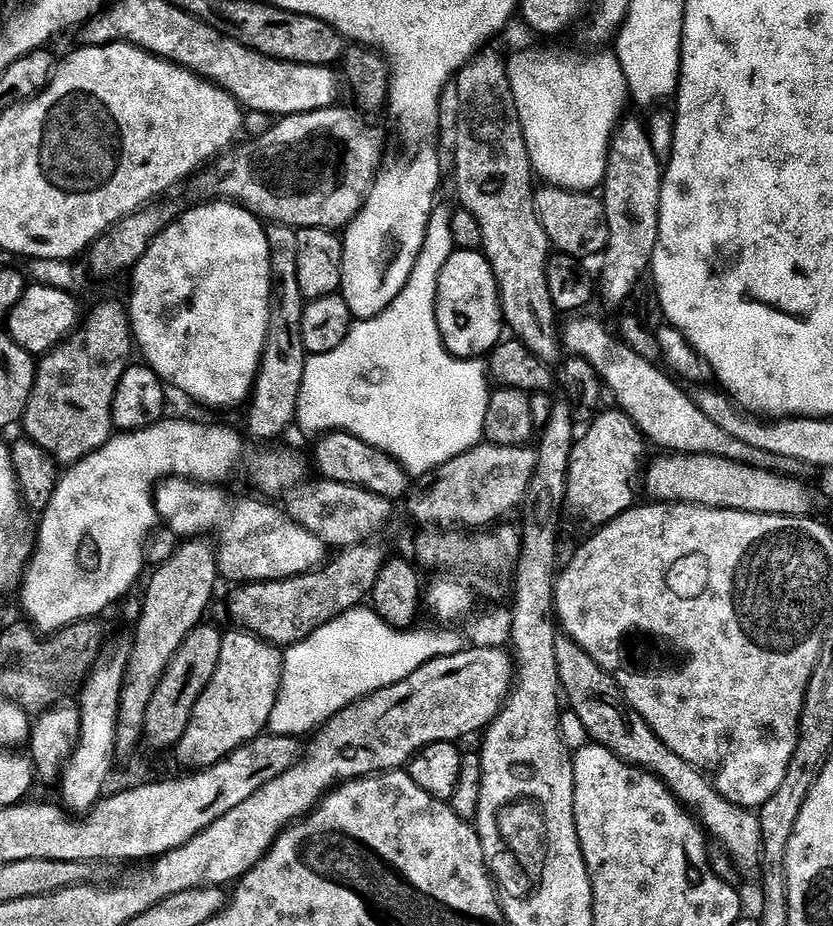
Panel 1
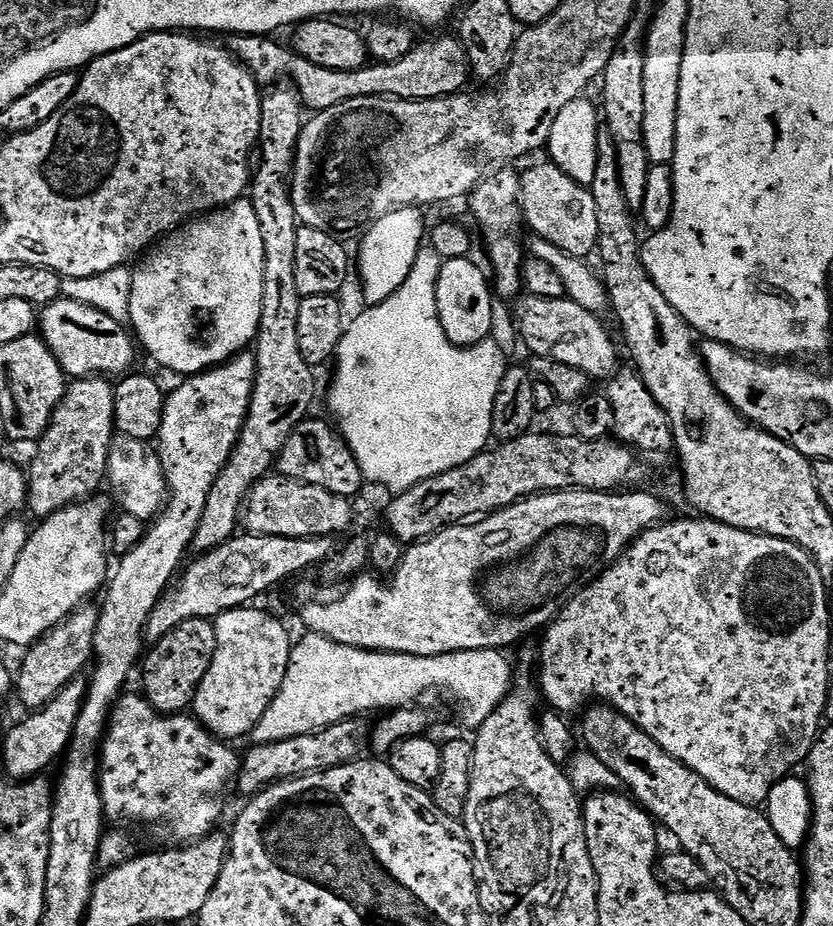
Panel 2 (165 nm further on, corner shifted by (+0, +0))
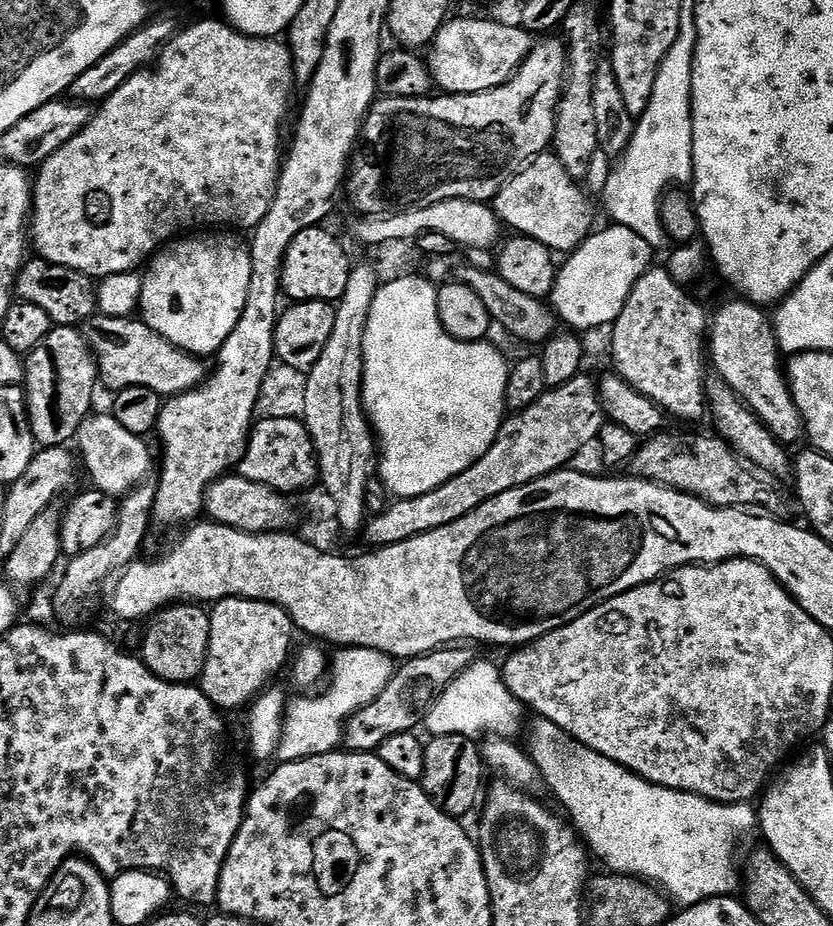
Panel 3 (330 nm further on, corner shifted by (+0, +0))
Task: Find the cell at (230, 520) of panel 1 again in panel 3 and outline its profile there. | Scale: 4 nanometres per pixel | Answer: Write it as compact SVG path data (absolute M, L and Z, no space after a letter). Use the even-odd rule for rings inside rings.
M90 414L82 422L82 426L78 426L74 437L77 448L75 451L82 461L83 471L84 468L88 471L88 476L92 479L91 487L95 491L123 498L130 489L137 488L144 480L149 479L152 456L144 445L145 437L130 434L130 430L126 430L126 426L119 424L110 414L96 415Z

